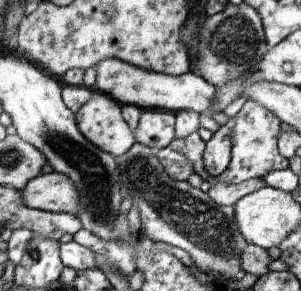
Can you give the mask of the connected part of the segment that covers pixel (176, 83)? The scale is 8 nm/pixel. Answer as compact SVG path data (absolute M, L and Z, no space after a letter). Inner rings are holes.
M107 58L96 65L96 72L93 88L95 91L109 94L109 97L117 98L117 101L121 101L125 106L136 105L143 110L158 109L173 113L193 110L199 114L206 113L213 105L215 97L216 87L191 71L184 73L183 76L173 77L133 67L120 59Z

